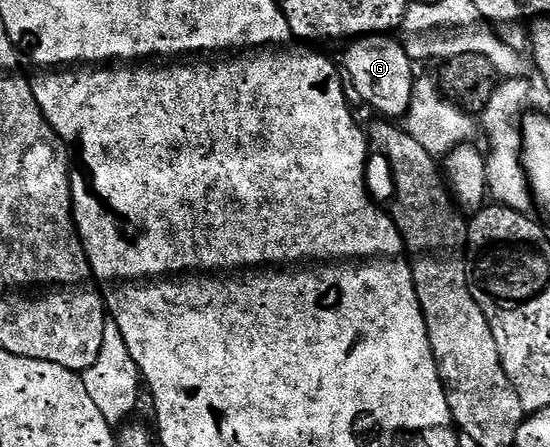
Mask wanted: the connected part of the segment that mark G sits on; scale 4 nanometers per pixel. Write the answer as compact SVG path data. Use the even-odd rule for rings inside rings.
M388 34L371 35L358 38L348 44L349 52L345 55L343 71L348 82L378 111L378 116L388 117L390 120L400 120L411 105L413 97L414 60L409 58L404 46L396 38ZM349 74L349 75L348 75ZM350 79L350 80L349 80Z

